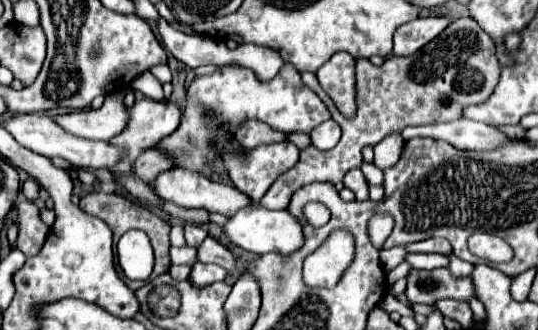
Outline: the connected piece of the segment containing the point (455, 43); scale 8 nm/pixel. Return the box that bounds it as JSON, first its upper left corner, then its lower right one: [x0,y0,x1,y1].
[261,18,501,210]

